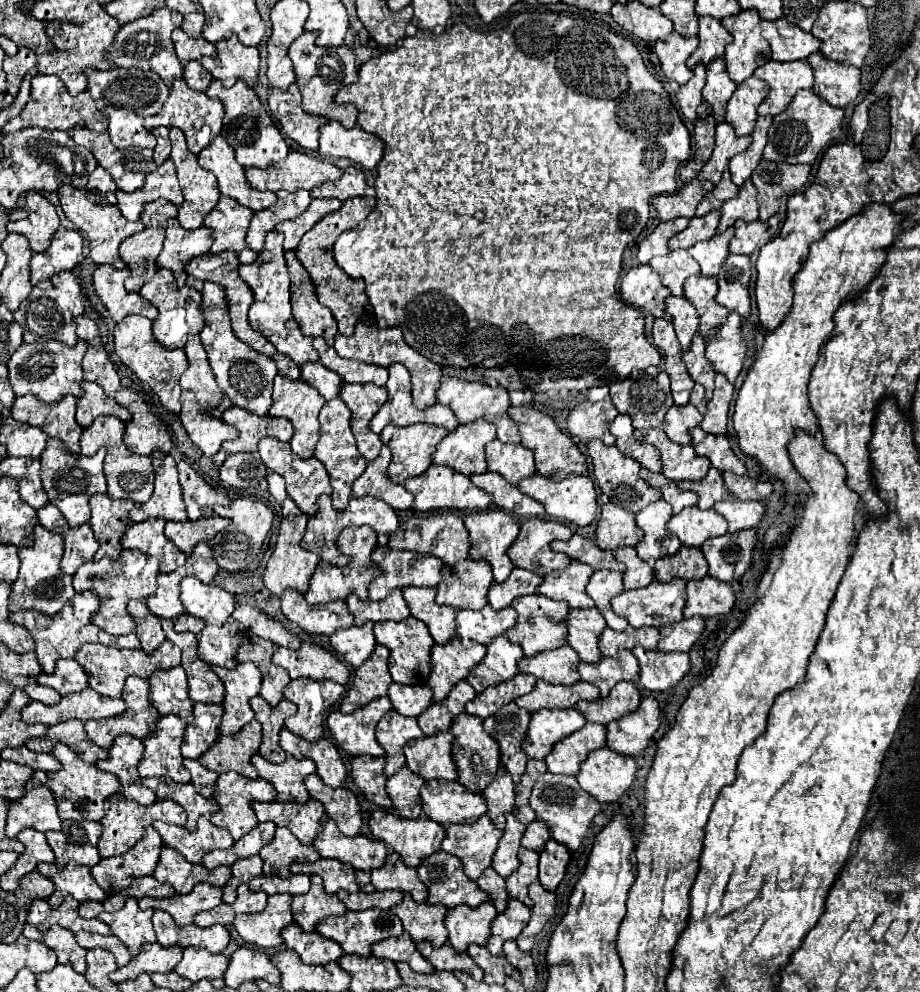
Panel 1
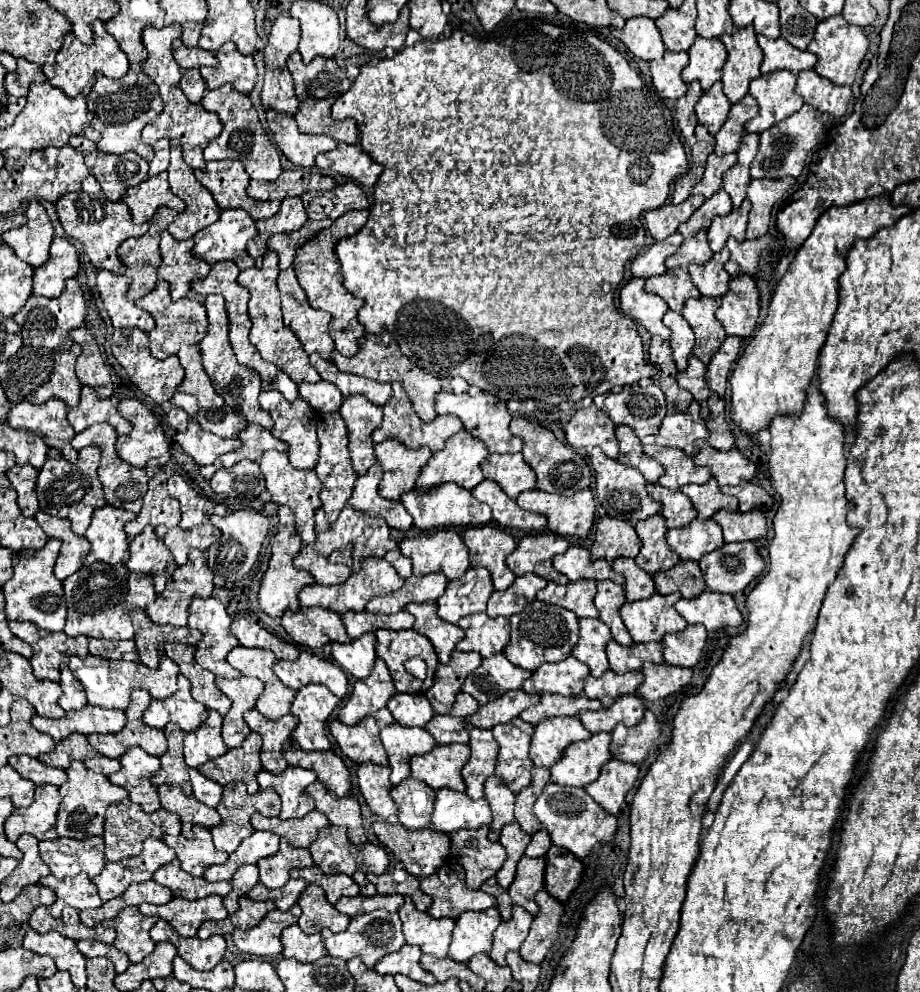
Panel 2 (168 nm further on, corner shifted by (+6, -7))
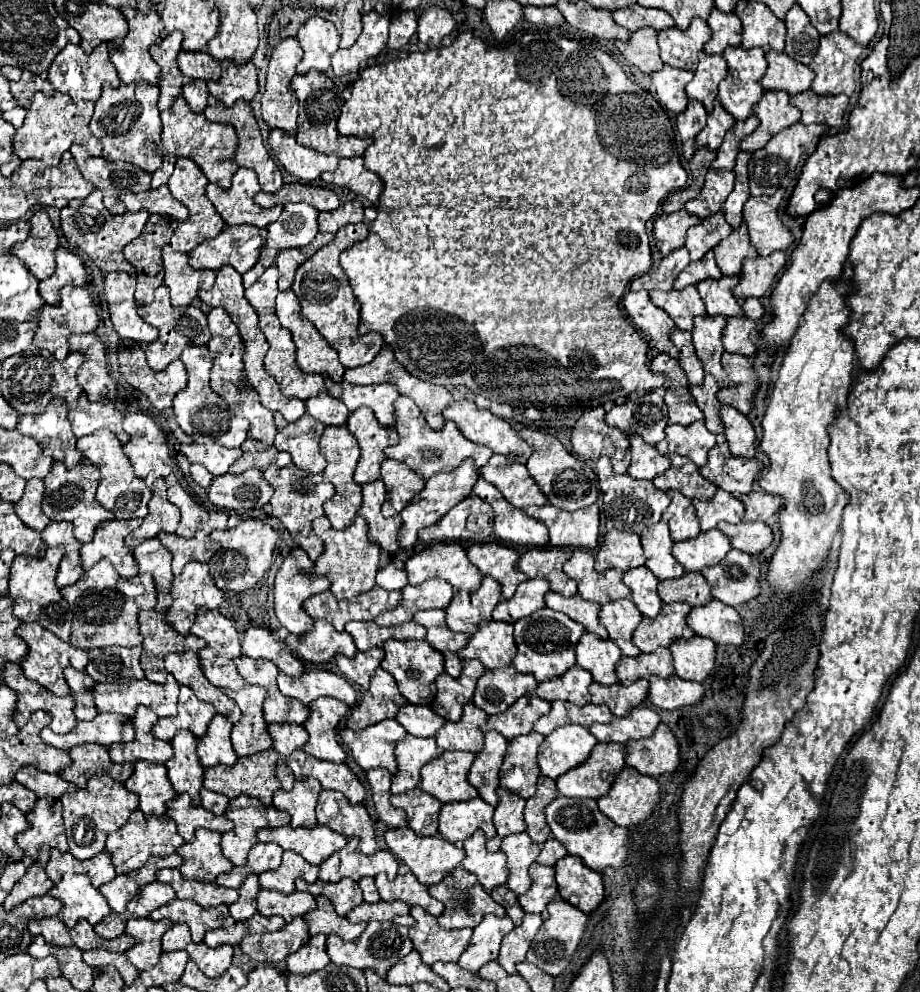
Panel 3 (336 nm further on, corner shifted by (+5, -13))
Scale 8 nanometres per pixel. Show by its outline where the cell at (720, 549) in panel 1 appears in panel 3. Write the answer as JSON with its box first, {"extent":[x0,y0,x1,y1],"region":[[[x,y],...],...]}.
{"extent":[701,549,761,607],"region":[[[731,549],[719,565],[705,567],[701,573],[711,585],[711,595],[733,607],[757,597],[761,591],[759,559],[737,549]]]}

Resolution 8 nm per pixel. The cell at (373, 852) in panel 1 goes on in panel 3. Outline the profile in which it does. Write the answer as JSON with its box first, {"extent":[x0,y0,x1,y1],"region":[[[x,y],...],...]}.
{"extent":[319,837,397,881],"region":[[[349,837],[347,845],[327,857],[319,865],[319,879],[321,881],[341,881],[343,877],[351,877],[359,881],[361,877],[369,875],[375,877],[377,873],[385,873],[389,879],[397,875],[397,859],[389,851],[377,851],[375,855],[363,855],[359,851],[359,839]]]}

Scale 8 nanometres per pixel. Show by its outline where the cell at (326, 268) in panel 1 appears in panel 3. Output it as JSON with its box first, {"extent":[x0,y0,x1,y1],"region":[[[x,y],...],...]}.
{"extent":[293,223,383,367],"region":[[[355,223],[355,225],[345,225],[335,233],[335,239],[321,247],[311,259],[307,259],[295,273],[293,279],[293,291],[301,303],[301,313],[317,327],[317,331],[329,341],[329,345],[339,353],[339,361],[345,367],[359,367],[365,363],[371,363],[375,355],[383,347],[383,337],[377,333],[369,335],[359,335],[357,325],[359,325],[359,301],[349,289],[349,281],[345,277],[345,271],[339,265],[339,255],[345,251],[349,245],[355,245],[357,241],[367,237],[367,225],[365,223]]]}

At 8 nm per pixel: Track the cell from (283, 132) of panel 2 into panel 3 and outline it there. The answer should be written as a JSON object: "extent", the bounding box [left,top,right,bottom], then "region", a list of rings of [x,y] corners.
{"extent":[269,129,337,181],"region":[[[271,129],[269,145],[279,159],[279,163],[301,181],[315,181],[323,171],[337,169],[337,155],[325,155],[315,149],[301,147],[295,137],[283,133],[281,129]]]}

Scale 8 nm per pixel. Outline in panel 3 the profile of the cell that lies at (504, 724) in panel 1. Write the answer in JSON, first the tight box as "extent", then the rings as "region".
{"extent":[499,731,545,799],"region":[[[531,731],[529,735],[519,735],[507,743],[507,753],[499,771],[501,787],[523,799],[533,797],[535,783],[539,777],[537,769],[537,747],[545,737]]]}

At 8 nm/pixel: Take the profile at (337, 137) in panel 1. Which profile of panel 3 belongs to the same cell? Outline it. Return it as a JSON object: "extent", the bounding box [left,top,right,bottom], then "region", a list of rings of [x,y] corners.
{"extent":[321,157,383,201],"region":[[[345,157],[339,159],[339,167],[335,171],[325,171],[321,175],[325,183],[335,183],[339,187],[347,187],[357,195],[367,197],[369,201],[377,201],[383,191],[383,181],[377,173],[367,171],[361,157]]]}

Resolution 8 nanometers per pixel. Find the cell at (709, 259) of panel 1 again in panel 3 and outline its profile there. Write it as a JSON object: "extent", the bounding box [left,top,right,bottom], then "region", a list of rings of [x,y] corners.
{"extent":[697,275,741,315],"region":[[[723,275],[721,279],[705,279],[697,283],[697,291],[707,307],[709,315],[737,315],[741,313],[741,305],[733,297],[733,287],[737,285],[739,277]]]}

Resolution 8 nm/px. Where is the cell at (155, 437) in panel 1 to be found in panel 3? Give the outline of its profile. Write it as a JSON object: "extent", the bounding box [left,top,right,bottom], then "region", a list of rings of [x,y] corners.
{"extent":[123,413,173,479],"region":[[[127,413],[123,427],[131,435],[131,441],[123,445],[123,451],[129,457],[135,475],[141,479],[149,473],[167,477],[173,467],[173,453],[161,427],[143,413]]]}

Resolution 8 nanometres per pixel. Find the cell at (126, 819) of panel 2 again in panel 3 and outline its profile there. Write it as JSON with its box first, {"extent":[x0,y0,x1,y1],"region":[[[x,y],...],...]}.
{"extent":[107,809,183,875],"region":[[[135,809],[129,817],[129,821],[113,831],[109,837],[107,837],[107,851],[111,855],[111,861],[115,865],[115,871],[121,875],[121,873],[131,873],[131,871],[137,871],[145,865],[145,861],[149,857],[165,857],[165,855],[171,855],[175,853],[175,849],[179,845],[183,845],[183,837],[177,833],[177,827],[175,823],[163,815],[163,817],[151,817],[147,819],[139,809]]]}

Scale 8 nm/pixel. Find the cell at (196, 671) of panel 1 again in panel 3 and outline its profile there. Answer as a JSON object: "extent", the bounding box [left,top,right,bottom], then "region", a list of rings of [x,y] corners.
{"extent":[165,651,241,723],"region":[[[183,651],[183,653],[169,653],[165,657],[165,669],[179,681],[179,685],[187,685],[195,691],[195,695],[211,703],[219,715],[227,717],[231,723],[237,723],[241,717],[241,711],[233,699],[221,693],[219,687],[211,685],[207,677],[199,669],[199,655],[195,651]]]}

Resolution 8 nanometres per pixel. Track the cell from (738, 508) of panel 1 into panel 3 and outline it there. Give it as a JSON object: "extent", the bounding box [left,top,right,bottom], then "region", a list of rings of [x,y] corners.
{"extent":[717,521,773,555],"region":[[[721,521],[721,525],[717,525],[717,527],[729,537],[729,541],[735,549],[751,553],[751,555],[761,553],[773,541],[771,527],[767,523],[761,523],[761,521],[735,523],[735,525]]]}

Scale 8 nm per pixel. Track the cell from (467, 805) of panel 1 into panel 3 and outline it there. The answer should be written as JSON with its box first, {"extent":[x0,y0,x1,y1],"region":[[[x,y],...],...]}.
{"extent":[439,797,495,843],"region":[[[479,797],[471,801],[443,803],[439,811],[439,833],[443,839],[449,843],[461,843],[477,829],[481,829],[487,839],[495,837],[493,807],[489,803]]]}

